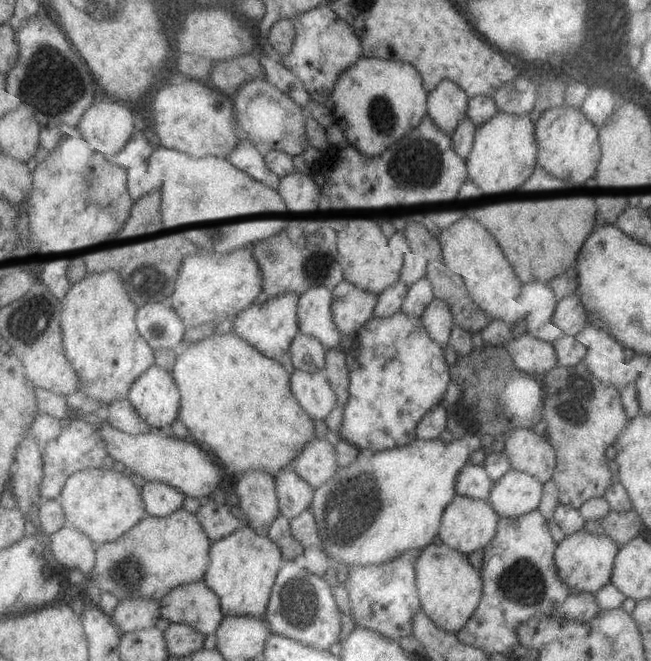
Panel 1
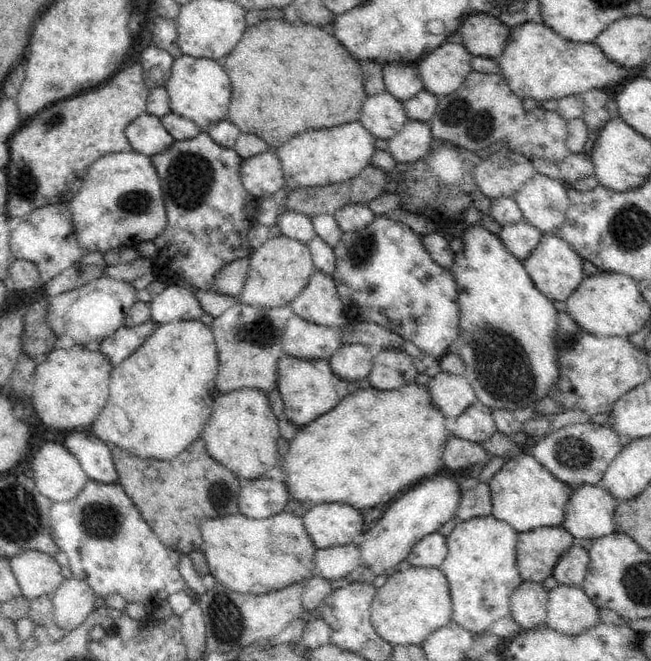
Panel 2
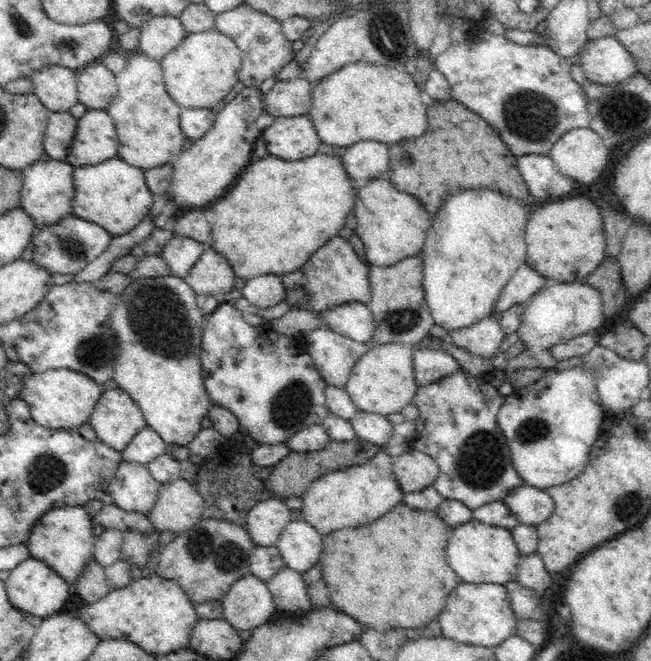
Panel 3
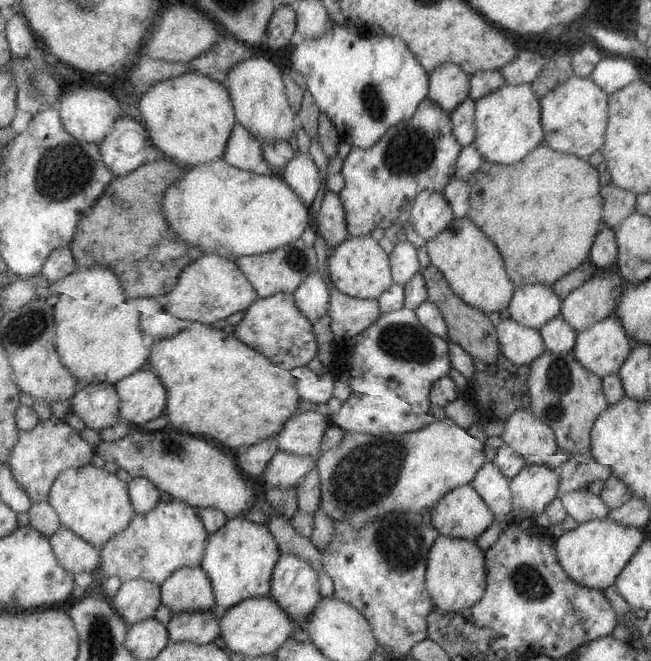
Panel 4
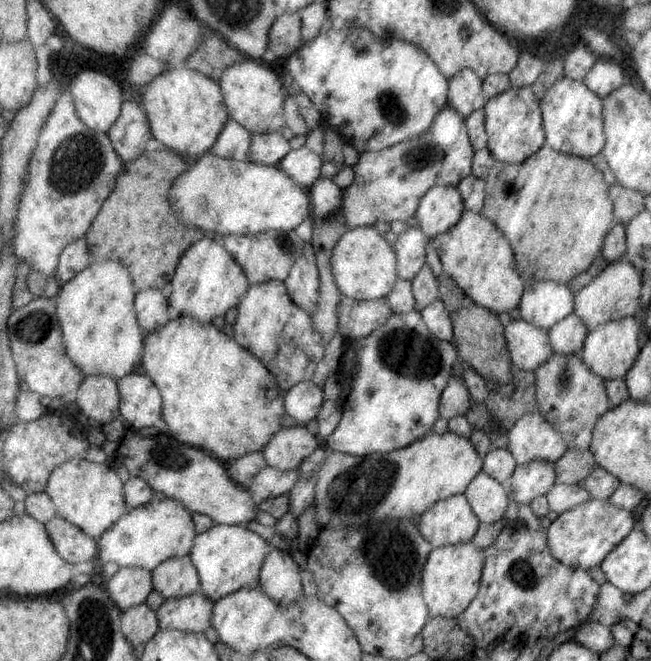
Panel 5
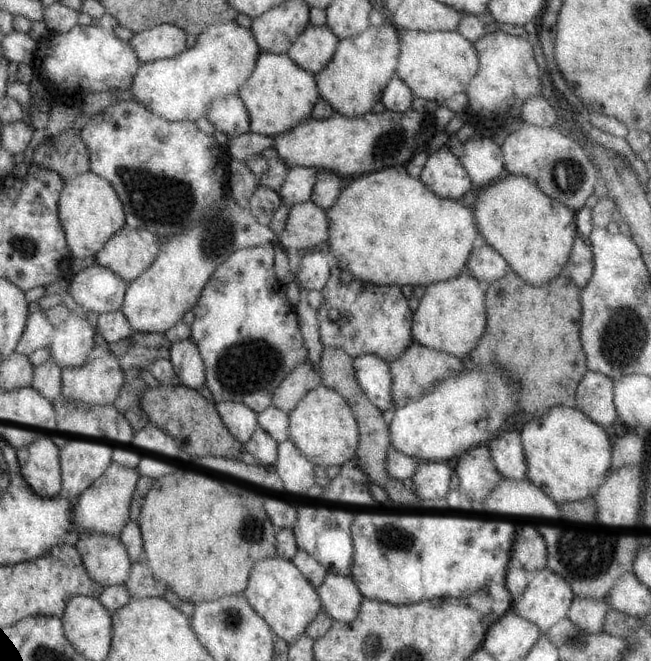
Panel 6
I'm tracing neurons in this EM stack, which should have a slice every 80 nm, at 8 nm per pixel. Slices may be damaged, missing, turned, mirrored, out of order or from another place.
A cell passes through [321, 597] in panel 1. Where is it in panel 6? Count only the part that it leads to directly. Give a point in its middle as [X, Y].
[226, 116]

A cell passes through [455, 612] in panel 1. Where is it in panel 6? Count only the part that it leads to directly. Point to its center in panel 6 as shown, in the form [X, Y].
[90, 211]

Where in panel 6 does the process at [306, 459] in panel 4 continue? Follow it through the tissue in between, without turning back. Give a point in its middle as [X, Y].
[297, 184]

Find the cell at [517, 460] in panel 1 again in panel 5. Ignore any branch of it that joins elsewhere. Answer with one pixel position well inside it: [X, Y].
[532, 439]

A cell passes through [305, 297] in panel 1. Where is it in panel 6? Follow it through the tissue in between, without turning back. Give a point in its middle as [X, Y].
[372, 375]

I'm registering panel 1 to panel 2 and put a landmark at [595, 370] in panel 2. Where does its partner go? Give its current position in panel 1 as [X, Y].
[385, 591]

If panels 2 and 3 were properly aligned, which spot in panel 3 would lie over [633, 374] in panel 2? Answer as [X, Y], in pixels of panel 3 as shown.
[22, 332]

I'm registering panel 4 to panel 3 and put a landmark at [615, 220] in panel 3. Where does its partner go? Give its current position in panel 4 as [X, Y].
[157, 71]

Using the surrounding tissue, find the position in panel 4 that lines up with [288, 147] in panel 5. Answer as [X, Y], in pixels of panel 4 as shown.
[291, 150]

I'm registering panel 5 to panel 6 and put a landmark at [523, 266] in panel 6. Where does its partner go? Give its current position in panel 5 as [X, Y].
[123, 282]

